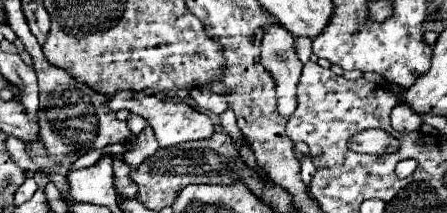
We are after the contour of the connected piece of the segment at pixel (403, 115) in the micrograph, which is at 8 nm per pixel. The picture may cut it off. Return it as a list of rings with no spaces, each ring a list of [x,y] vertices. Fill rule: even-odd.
[[[400,102],[392,108],[390,120],[392,120],[392,128],[396,132],[414,132],[422,124],[420,116],[414,110],[410,110],[410,106],[406,106],[404,102]]]

